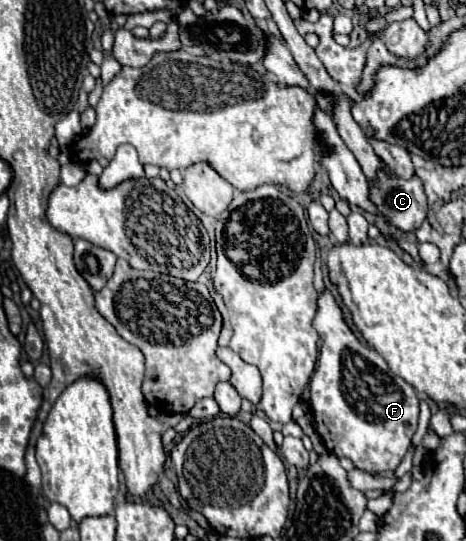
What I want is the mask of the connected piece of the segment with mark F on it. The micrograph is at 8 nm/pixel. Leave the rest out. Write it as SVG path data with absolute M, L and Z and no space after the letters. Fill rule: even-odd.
M323 293L319 297L319 309L313 321L313 327L321 335L321 351L319 359L315 363L315 371L311 377L311 409L315 417L315 431L323 439L323 445L329 453L335 457L347 457L355 463L357 469L363 469L367 473L387 473L395 471L405 457L411 439L417 431L417 419L419 419L419 399L415 389L395 375L385 359L375 351L363 345L353 331L343 321L343 313L331 293Z

